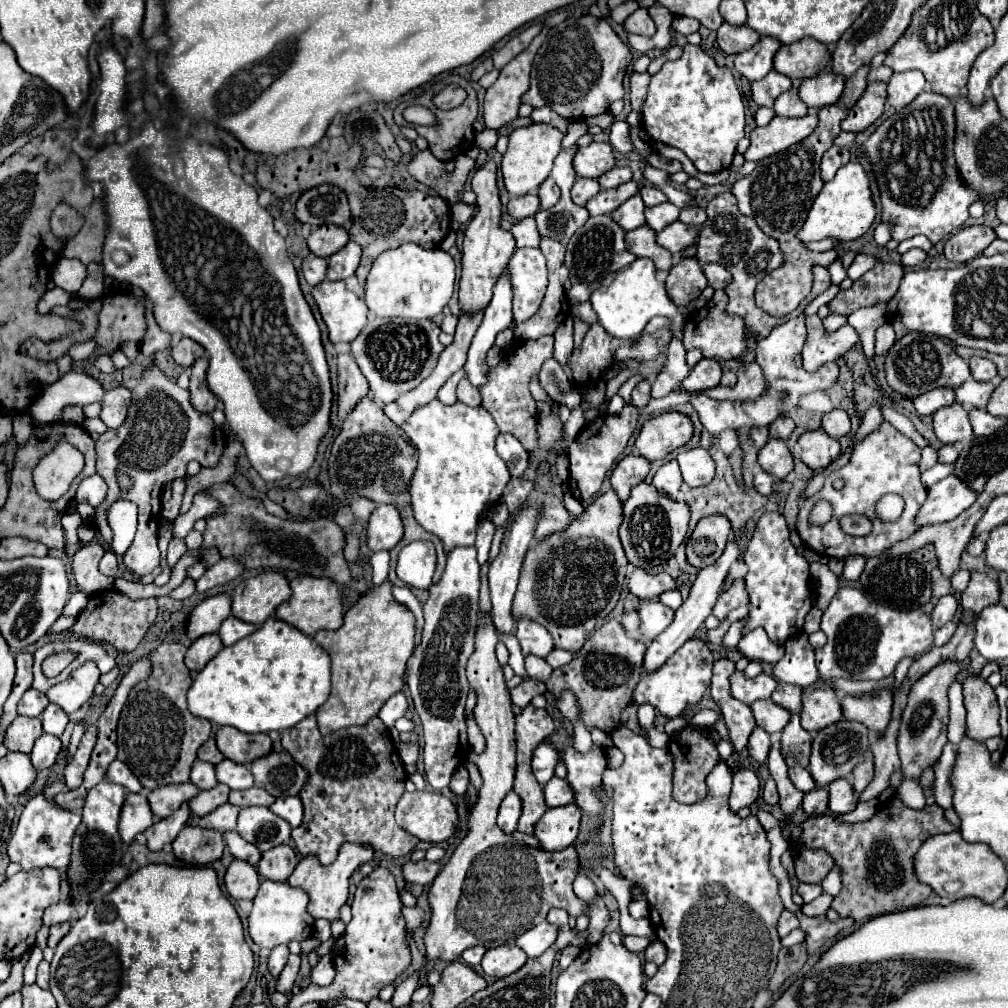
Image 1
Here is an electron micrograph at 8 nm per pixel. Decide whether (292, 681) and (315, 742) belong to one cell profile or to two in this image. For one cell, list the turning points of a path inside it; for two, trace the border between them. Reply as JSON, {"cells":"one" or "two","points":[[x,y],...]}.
{"cells":"two","points":[[281,733],[281,731],[288,728],[296,727],[296,724],[315,714]]}

